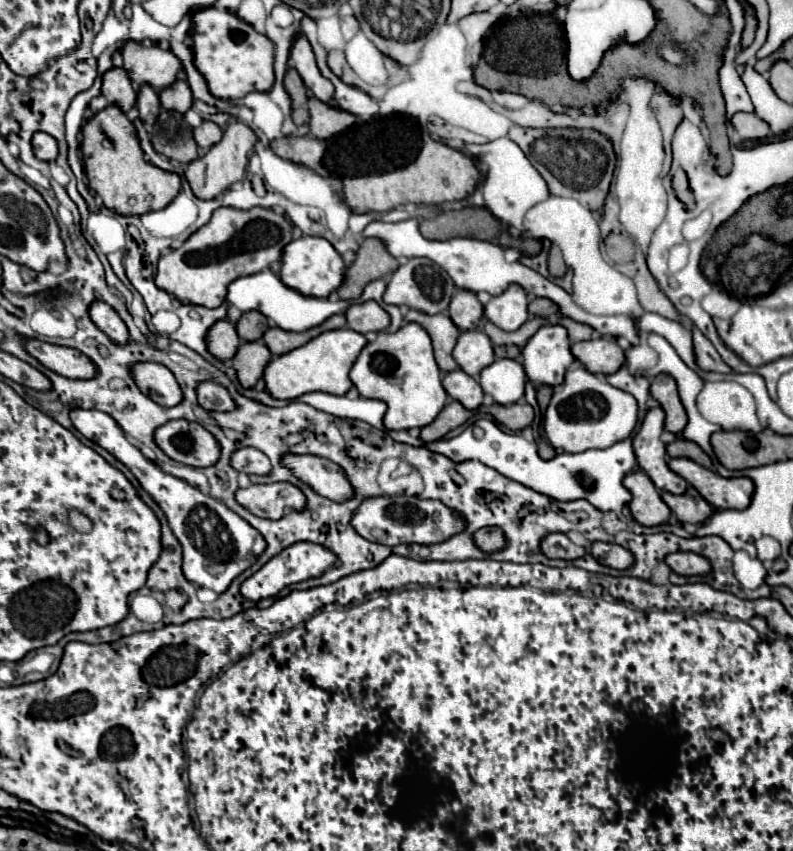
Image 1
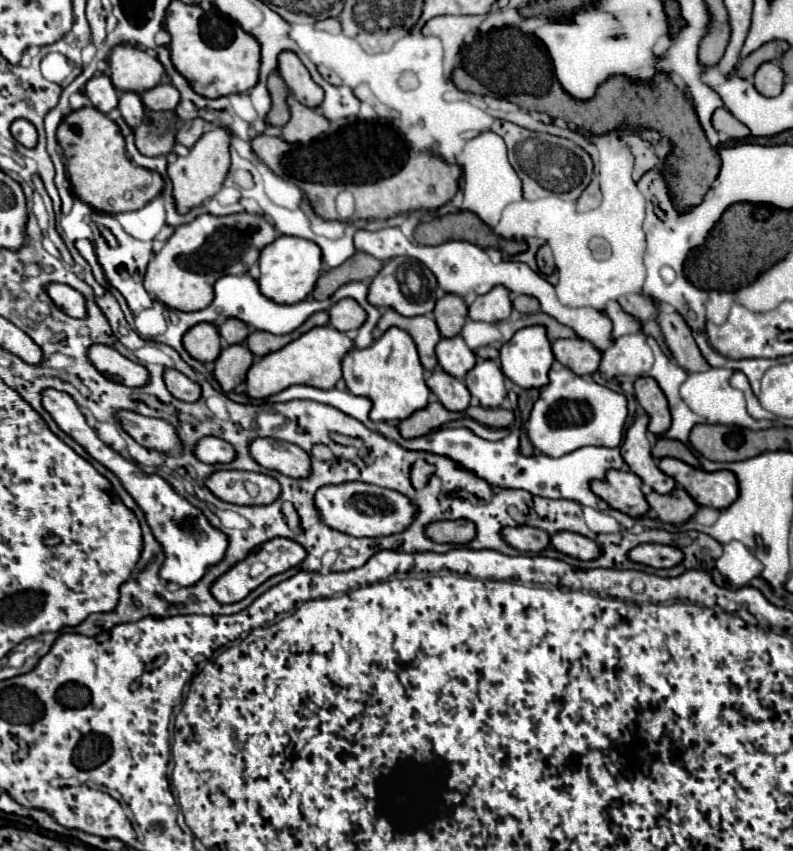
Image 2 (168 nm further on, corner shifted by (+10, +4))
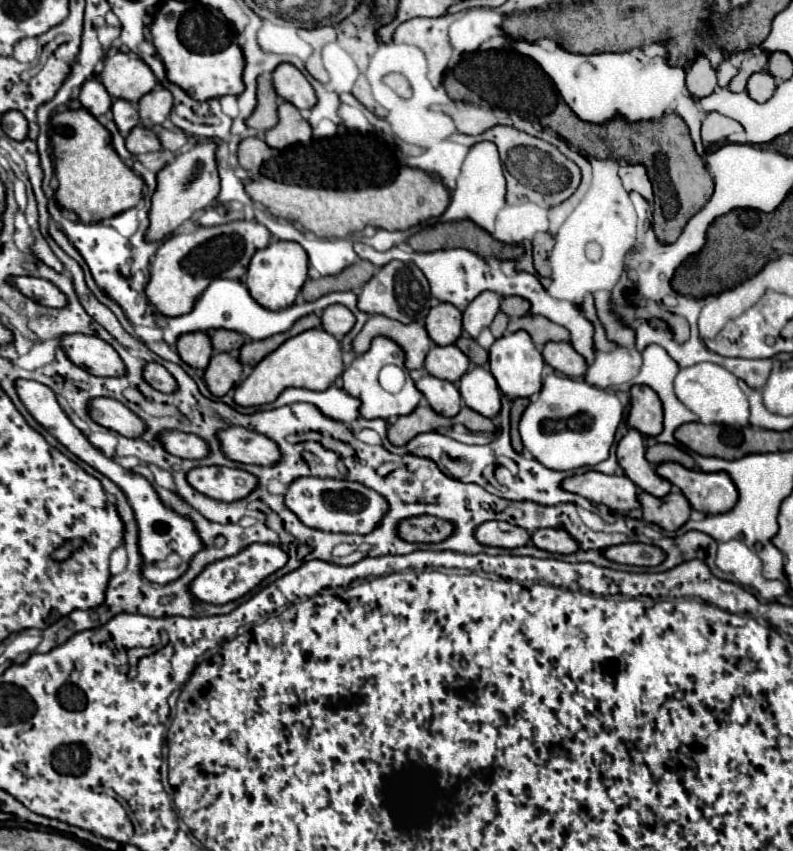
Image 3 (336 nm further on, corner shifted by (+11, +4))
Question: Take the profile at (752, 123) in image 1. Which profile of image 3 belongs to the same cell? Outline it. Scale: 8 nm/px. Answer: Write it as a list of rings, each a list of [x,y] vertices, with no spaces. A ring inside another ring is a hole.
[[[712,111],[712,113],[708,113],[708,117],[704,119],[700,135],[702,135],[704,145],[710,145],[710,143],[722,143],[722,141],[726,141],[730,135],[742,133],[742,131],[744,131],[744,127],[742,127],[738,121],[734,121],[734,119],[726,117],[726,115],[720,115],[720,113],[714,113],[714,111]]]

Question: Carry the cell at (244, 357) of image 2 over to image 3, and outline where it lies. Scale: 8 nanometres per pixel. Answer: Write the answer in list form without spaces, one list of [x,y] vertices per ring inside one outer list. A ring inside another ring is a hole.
[[[214,353],[210,365],[206,367],[204,381],[212,395],[222,397],[234,385],[240,383],[240,373],[242,373],[242,363],[238,359],[234,359],[228,353]]]

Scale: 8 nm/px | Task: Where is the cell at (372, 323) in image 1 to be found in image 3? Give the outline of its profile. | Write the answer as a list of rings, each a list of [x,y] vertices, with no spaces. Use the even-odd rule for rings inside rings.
[[[332,305],[324,309],[322,329],[334,335],[336,339],[342,339],[354,327],[354,323],[356,323],[356,317],[344,305]]]

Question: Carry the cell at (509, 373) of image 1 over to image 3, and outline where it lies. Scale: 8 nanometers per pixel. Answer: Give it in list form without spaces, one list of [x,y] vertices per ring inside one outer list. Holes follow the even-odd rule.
[[[474,367],[470,373],[466,373],[460,379],[460,395],[464,399],[464,403],[488,417],[494,419],[500,411],[500,389],[496,387],[496,379],[492,379],[492,373],[484,367]]]

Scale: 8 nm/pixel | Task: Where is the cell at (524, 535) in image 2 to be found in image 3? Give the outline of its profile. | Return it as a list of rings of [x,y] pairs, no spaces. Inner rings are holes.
[[[486,521],[474,529],[474,537],[480,545],[490,547],[506,547],[514,549],[520,545],[526,545],[530,535],[522,527],[512,527],[504,521]]]

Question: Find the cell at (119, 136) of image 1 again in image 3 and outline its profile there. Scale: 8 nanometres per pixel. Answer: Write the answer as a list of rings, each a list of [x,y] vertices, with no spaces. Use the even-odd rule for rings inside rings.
[[[66,109],[50,117],[50,147],[54,159],[54,173],[58,179],[56,203],[76,213],[82,223],[98,223],[110,219],[126,209],[132,209],[142,199],[144,181],[124,165],[124,161],[112,151],[108,129],[102,127],[88,111]]]

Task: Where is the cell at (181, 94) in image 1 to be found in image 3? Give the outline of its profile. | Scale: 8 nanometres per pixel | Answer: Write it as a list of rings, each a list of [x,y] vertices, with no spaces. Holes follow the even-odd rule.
[[[154,89],[138,101],[138,113],[142,127],[160,125],[172,111],[172,93],[168,89]]]

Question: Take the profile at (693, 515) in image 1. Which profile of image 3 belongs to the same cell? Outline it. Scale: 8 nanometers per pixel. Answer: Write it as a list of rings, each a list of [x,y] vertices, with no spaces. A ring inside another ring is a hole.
[[[640,493],[638,501],[642,505],[642,519],[656,523],[664,531],[676,531],[690,519],[690,503],[682,493],[668,493],[664,499]]]

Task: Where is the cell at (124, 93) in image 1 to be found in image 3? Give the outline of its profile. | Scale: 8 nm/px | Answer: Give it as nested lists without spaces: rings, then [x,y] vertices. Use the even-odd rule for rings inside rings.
[[[94,77],[84,83],[78,99],[80,99],[82,107],[94,117],[104,115],[112,105],[112,97],[108,95],[108,91],[104,91],[104,87],[100,87],[100,81]]]

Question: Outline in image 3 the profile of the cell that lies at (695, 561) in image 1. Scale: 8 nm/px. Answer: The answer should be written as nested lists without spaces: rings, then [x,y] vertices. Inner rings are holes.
[[[644,543],[612,545],[606,547],[602,555],[610,561],[624,563],[624,565],[638,565],[638,567],[654,567],[664,561],[664,551],[660,551],[660,547],[644,545]]]

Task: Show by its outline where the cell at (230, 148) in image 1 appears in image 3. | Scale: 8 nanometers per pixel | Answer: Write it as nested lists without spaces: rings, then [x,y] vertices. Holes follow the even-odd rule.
[[[202,141],[200,145],[194,145],[188,151],[182,151],[176,155],[172,163],[168,163],[164,169],[156,175],[156,191],[152,195],[152,205],[148,211],[150,227],[144,235],[146,241],[160,241],[168,233],[174,233],[184,221],[188,221],[196,211],[208,207],[218,191],[220,191],[220,179],[216,171],[216,145],[212,141]]]

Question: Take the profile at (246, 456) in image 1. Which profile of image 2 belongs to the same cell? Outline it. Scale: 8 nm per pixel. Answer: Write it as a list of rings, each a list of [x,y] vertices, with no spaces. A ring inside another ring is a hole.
[[[205,437],[197,445],[197,457],[203,463],[231,463],[237,457],[237,451],[233,449],[231,443],[225,443],[223,439],[217,437]]]

